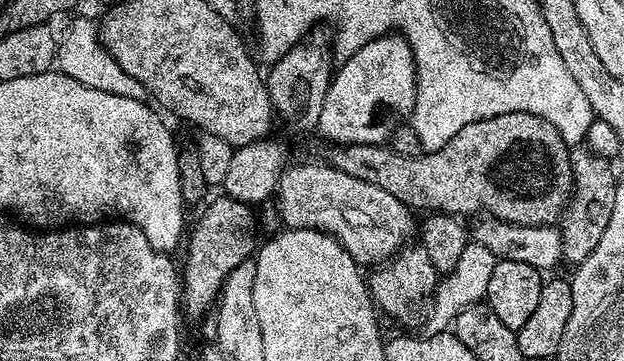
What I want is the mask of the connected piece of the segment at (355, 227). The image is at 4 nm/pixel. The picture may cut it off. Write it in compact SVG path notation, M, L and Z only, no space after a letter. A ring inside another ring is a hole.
M307 163L305 165L288 166L279 177L276 185L275 200L279 207L279 213L283 219L283 225L288 228L317 229L330 237L337 239L347 251L350 257L360 266L368 267L382 264L390 260L404 246L411 236L417 233L416 214L401 203L399 199L387 191L377 187L376 184L366 183L340 169L333 168L329 163L319 165Z

